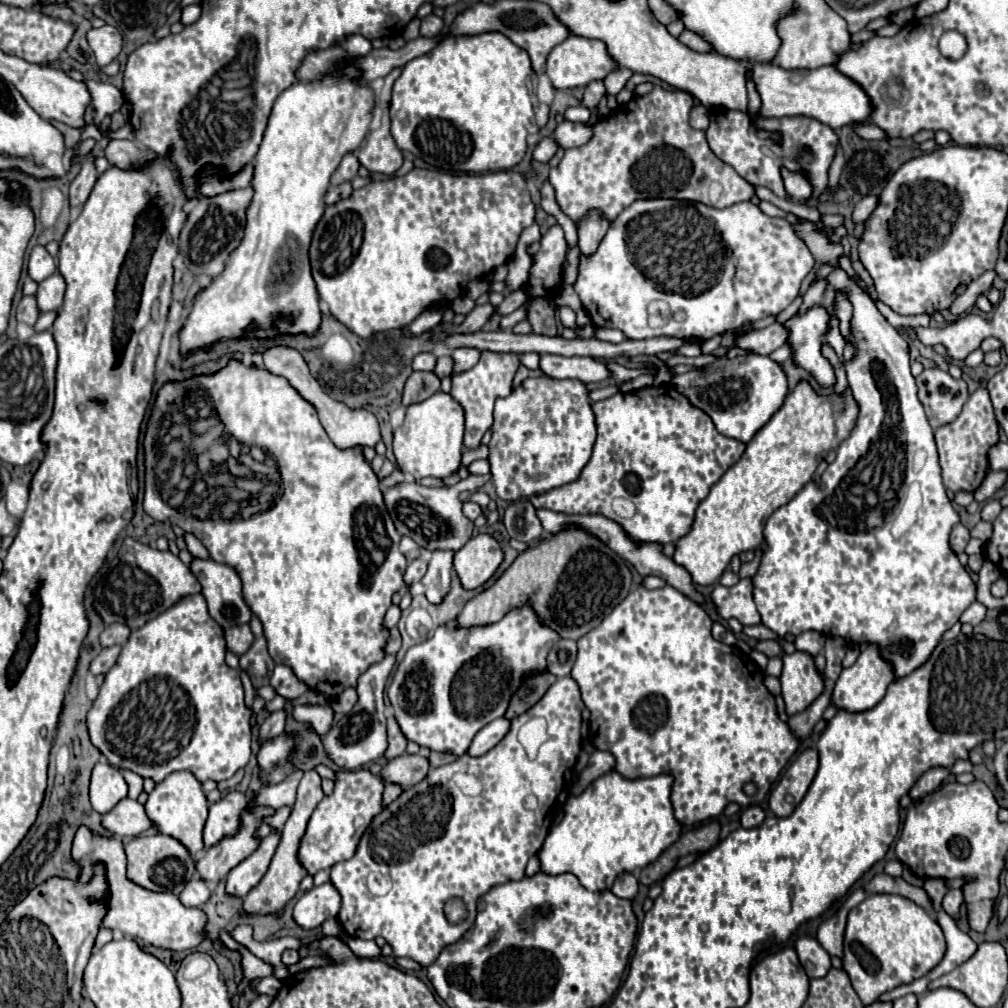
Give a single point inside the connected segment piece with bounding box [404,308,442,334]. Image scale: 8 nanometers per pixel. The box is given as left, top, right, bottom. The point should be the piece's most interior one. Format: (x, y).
(428, 319)

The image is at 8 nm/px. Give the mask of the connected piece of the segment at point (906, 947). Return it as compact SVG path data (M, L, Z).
M868 894L866 900L860 902L856 908L852 908L848 914L842 964L864 1006L876 1002L880 994L928 974L942 960L944 952L946 952L946 940L940 926L936 924L936 920L932 920L930 914L924 912L924 908L912 904L912 900L908 898L892 894Z

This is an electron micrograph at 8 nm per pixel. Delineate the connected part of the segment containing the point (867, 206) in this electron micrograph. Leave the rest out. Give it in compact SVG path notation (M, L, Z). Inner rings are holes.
M866 196L866 198L862 198L856 206L854 206L854 210L852 210L852 222L854 224L860 224L860 222L864 222L870 214L872 214L872 210L876 208L876 196Z

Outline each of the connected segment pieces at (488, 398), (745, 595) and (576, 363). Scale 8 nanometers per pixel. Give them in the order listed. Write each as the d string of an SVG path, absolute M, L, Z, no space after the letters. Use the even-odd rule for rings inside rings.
M484 350L480 354L480 360L474 368L464 370L460 374L452 374L452 390L450 394L454 400L458 400L464 408L466 418L466 432L464 432L464 446L478 450L482 444L482 436L494 422L494 402L498 398L506 398L512 392L512 378L520 366L518 354L500 354Z
M742 578L736 586L724 588L716 586L712 592L714 604L722 618L738 618L742 626L756 626L760 624L760 614L754 602L754 586L752 578Z
M540 354L540 370L556 380L580 380L580 382L602 382L612 376L604 362L582 358L582 356L556 356L556 354Z

